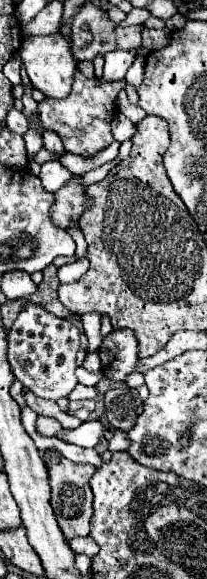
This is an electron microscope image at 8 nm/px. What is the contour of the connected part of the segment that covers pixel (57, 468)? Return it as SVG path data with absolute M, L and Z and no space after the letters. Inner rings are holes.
M59 457L59 461L49 461L47 467L49 467L49 483L51 483L51 505L65 539L71 541L73 537L87 537L89 521L93 517L93 493L89 487L89 479L95 473L95 467L75 465L65 457Z

